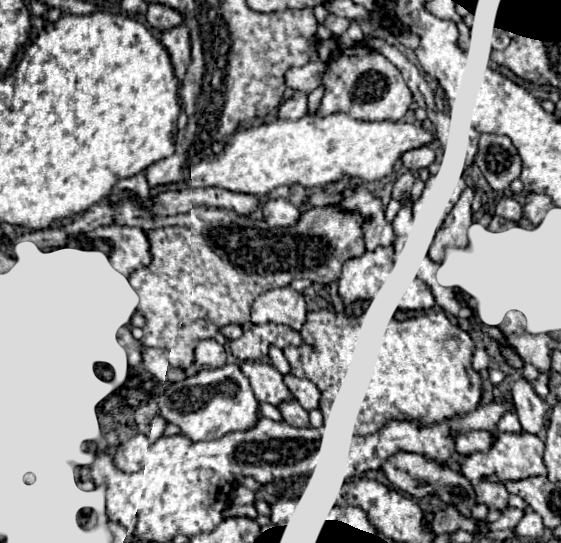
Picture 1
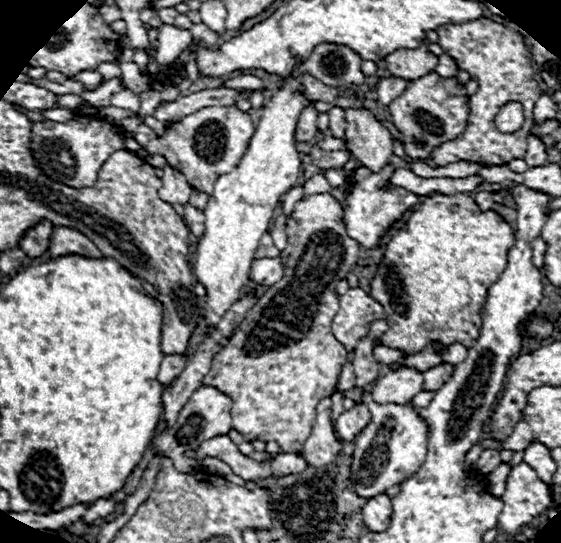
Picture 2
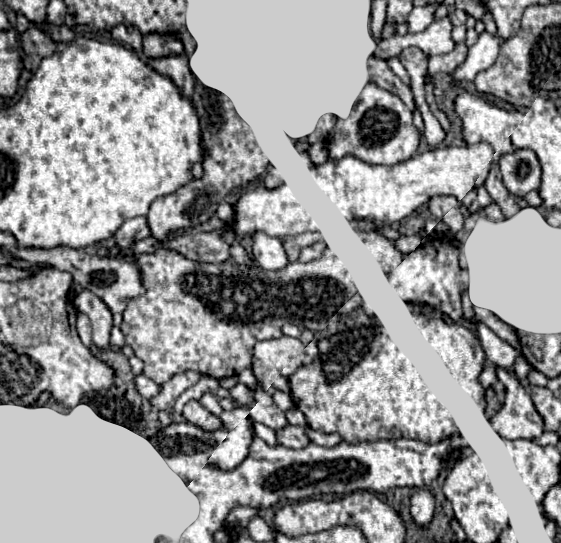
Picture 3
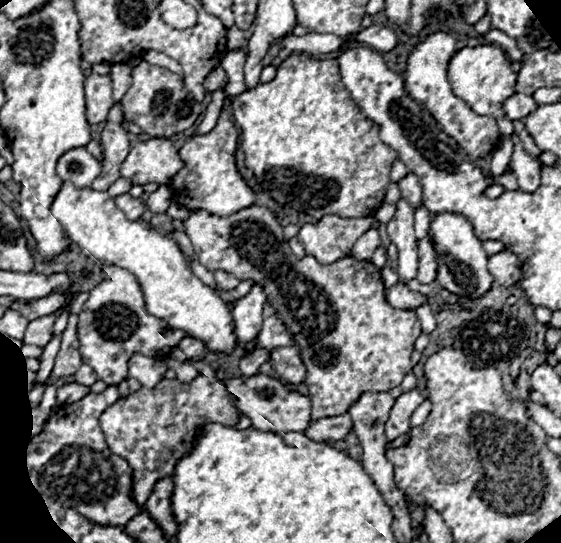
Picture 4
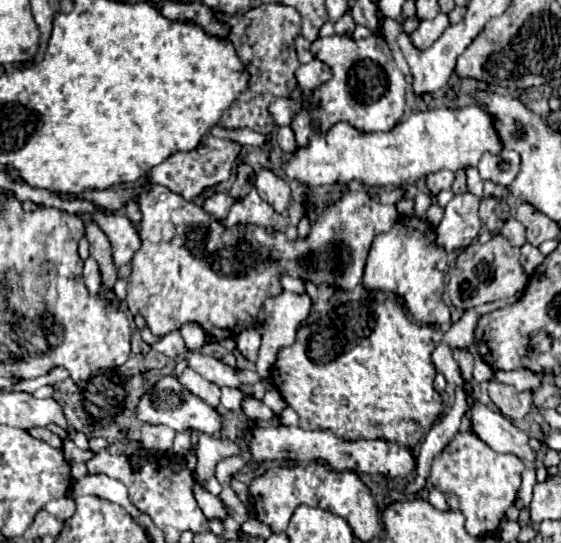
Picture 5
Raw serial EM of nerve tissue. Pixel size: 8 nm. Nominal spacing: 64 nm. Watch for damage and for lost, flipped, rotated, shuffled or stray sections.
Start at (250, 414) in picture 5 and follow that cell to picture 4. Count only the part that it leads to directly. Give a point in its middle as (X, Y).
(411, 186)

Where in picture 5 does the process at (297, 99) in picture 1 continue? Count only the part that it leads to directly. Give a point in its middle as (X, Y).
(286, 136)

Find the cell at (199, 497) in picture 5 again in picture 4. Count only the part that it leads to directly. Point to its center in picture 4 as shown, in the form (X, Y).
(526, 169)

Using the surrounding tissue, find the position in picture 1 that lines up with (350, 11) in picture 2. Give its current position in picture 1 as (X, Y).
(554, 147)

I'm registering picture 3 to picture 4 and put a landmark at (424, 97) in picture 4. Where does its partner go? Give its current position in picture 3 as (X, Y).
(352, 499)

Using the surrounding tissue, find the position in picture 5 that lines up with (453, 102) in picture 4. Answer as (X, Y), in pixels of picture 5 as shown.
(318, 499)

